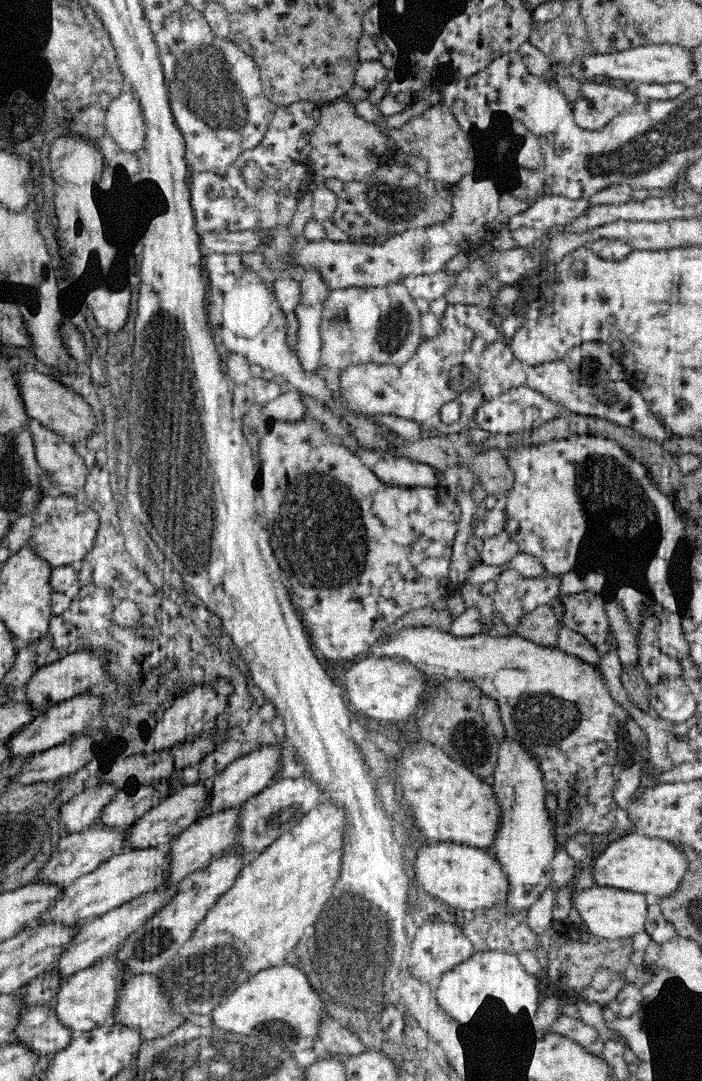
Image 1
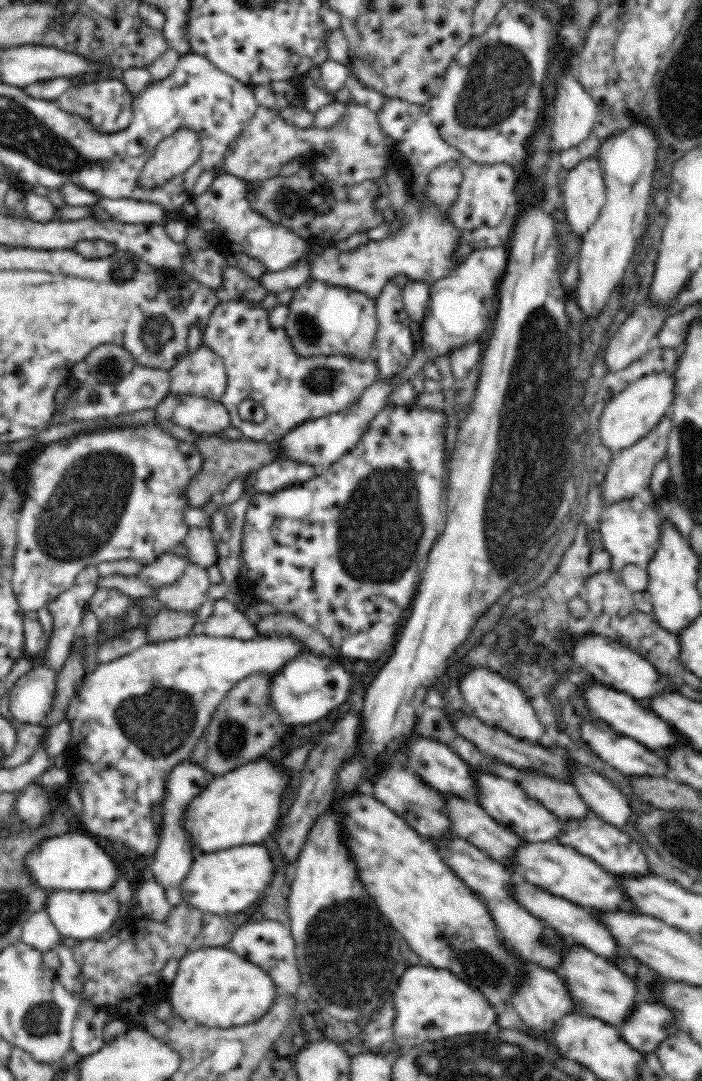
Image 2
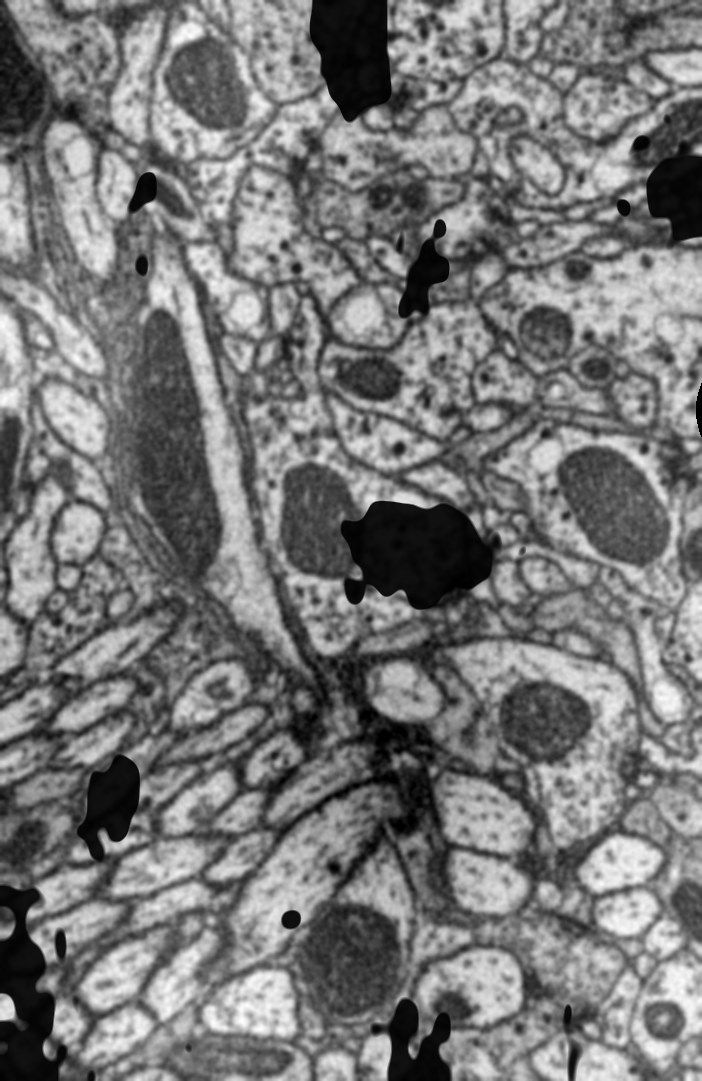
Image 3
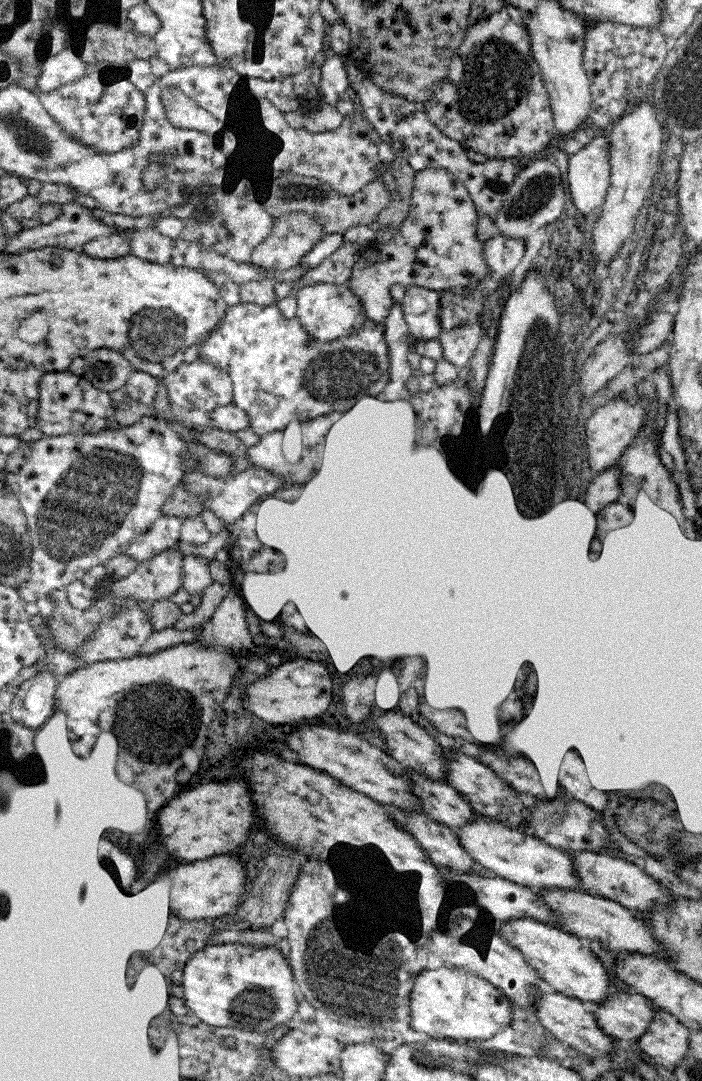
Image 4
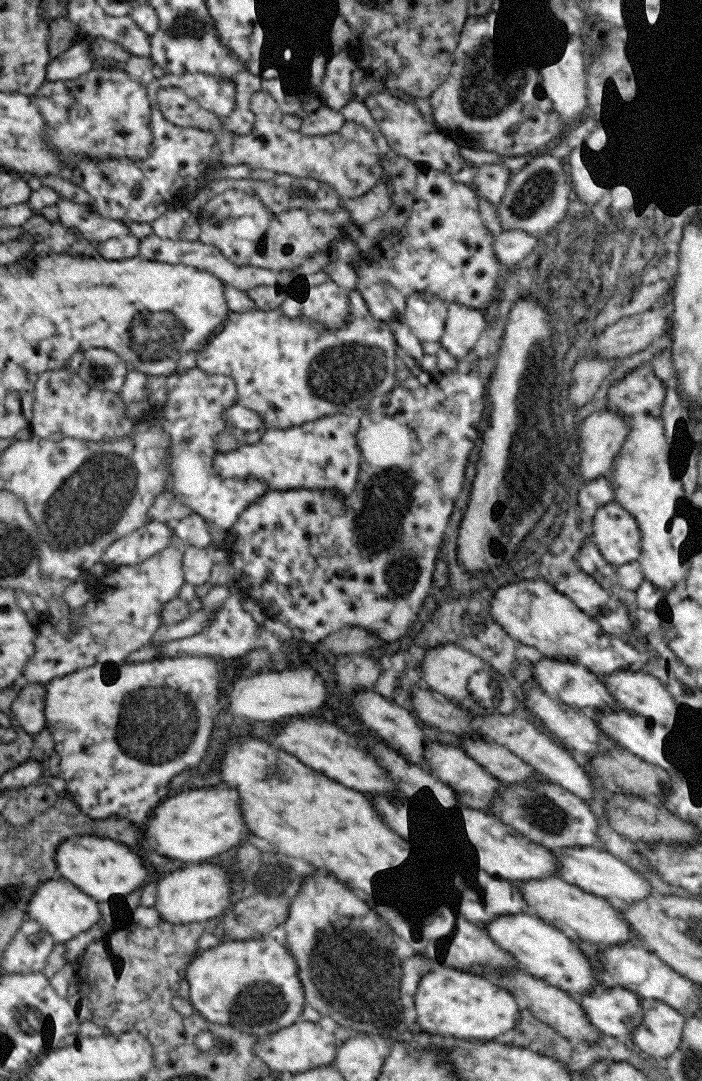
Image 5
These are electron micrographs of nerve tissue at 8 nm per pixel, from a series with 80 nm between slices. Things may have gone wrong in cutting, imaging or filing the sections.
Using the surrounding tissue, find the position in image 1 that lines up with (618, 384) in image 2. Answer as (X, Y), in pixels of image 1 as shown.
(83, 384)

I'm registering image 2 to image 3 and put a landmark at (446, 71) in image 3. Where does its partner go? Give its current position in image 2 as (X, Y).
(255, 71)

